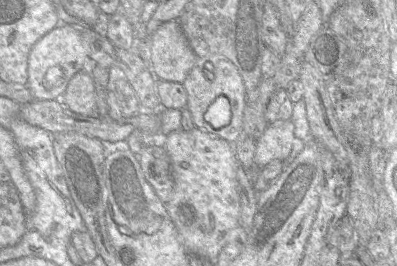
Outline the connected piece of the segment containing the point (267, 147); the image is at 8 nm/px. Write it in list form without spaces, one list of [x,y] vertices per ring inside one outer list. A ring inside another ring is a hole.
[[[291,120],[269,123],[257,140],[255,166],[263,168],[273,160],[285,161],[293,147],[294,130]]]

